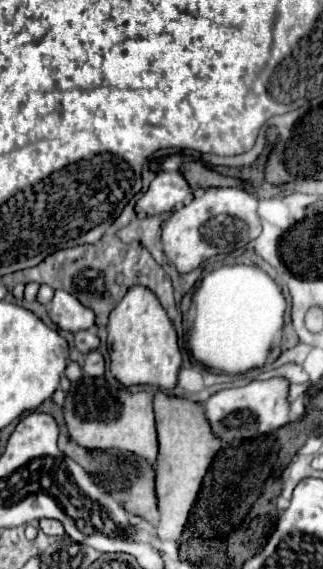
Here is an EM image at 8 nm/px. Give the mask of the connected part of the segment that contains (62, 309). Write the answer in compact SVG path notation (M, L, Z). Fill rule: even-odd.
M55 290L47 306L47 314L61 330L69 332L87 330L95 324L95 314L65 290Z

